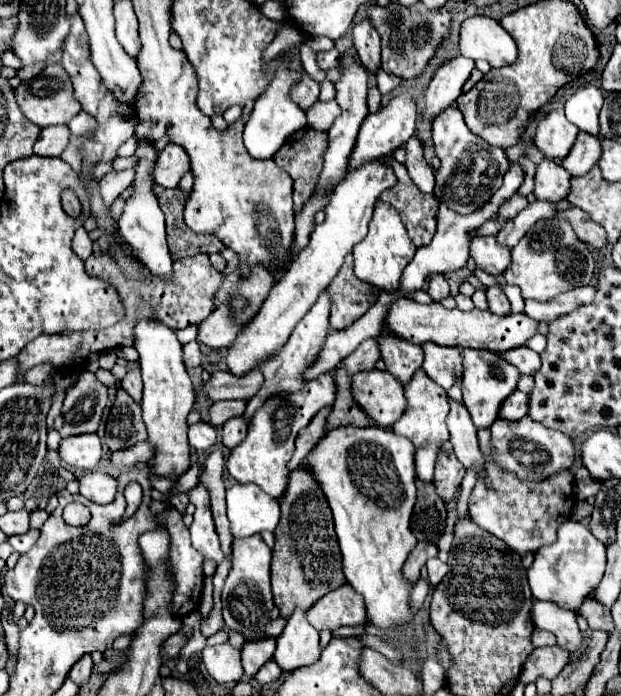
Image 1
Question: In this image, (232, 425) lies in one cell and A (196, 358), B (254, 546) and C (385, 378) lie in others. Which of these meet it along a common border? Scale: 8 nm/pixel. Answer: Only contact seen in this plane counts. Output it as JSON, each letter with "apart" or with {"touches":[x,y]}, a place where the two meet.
{"A":"apart","B":"apart","C":"apart"}

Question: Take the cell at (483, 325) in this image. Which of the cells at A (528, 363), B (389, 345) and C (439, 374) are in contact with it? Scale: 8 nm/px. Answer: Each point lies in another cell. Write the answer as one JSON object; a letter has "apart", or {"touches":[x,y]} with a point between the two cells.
{"A":{"touches":[512,348]},"B":{"touches":[402,338]},"C":{"touches":[441,345]}}

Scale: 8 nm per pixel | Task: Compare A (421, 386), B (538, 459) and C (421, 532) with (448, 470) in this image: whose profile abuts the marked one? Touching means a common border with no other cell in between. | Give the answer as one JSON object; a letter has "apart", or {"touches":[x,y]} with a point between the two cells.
{"A":{"touches":[436,459]},"B":"apart","C":{"touches":[438,495]}}

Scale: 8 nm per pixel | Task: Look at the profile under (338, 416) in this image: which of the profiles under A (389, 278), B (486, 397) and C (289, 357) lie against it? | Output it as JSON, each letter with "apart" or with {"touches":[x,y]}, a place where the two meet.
{"A":"apart","B":"apart","C":"apart"}

